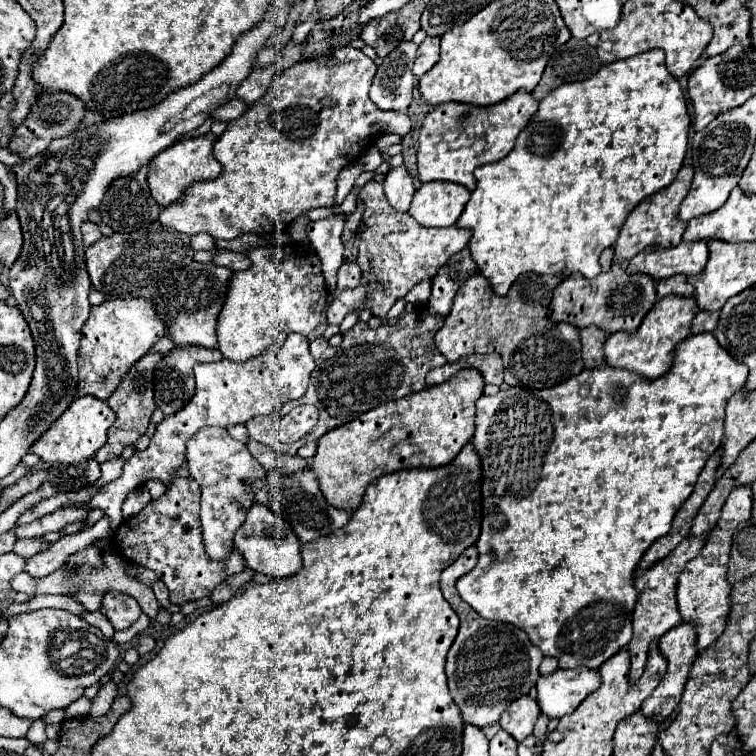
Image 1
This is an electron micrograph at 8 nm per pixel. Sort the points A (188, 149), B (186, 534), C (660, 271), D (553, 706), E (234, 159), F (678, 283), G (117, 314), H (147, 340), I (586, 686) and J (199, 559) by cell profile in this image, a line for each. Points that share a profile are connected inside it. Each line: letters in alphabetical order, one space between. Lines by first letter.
A
B J
C
D I
E
F
G H

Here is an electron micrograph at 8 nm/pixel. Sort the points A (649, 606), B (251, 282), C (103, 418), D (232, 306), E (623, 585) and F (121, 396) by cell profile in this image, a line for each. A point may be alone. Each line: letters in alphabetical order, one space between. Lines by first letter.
A
B D
C
E
F

